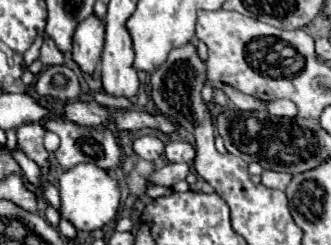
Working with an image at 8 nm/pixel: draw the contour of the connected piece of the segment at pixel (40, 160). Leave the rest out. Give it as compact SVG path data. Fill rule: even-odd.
M28 122L16 128L18 150L22 150L30 160L36 160L36 164L40 166L42 178L46 178L50 172L50 154L44 148L44 134L46 130L38 128L38 122Z

